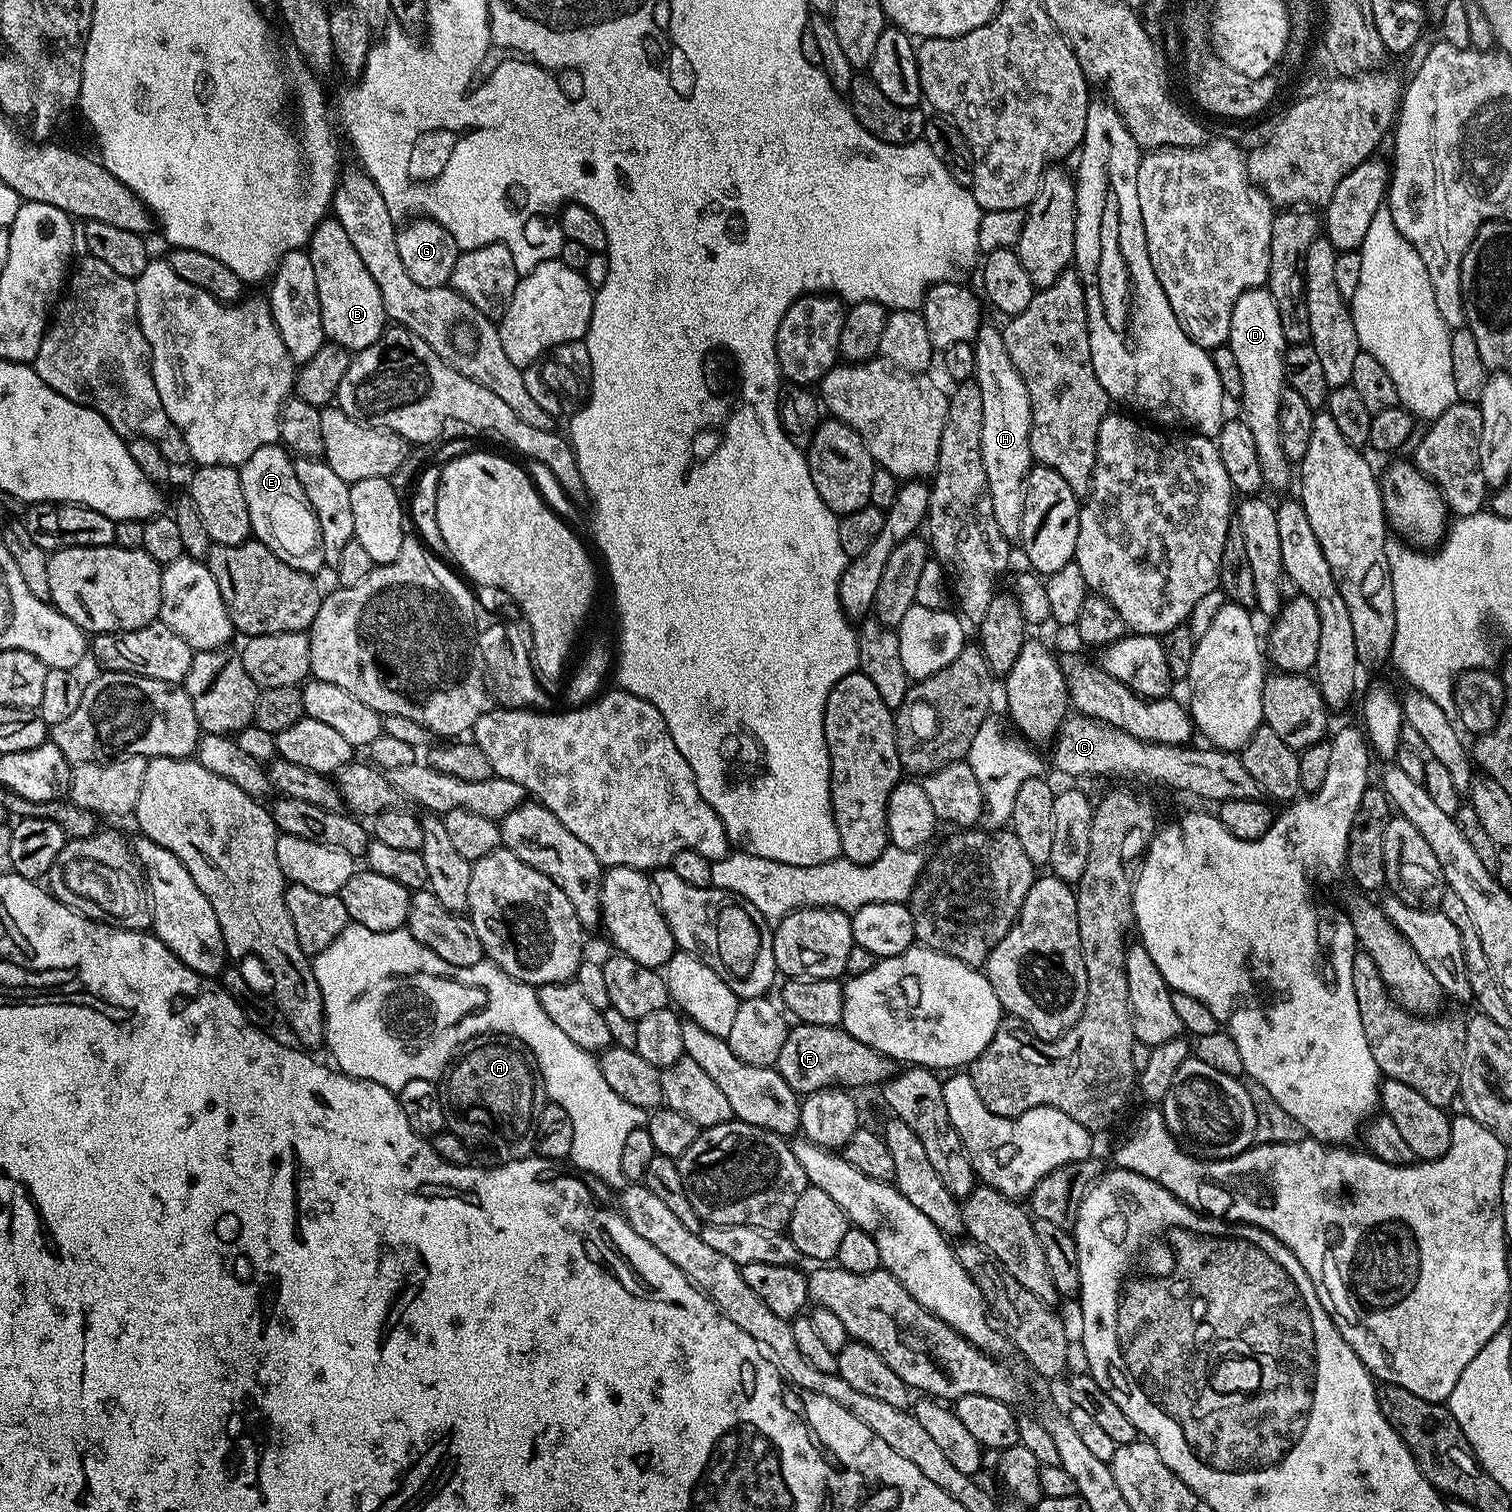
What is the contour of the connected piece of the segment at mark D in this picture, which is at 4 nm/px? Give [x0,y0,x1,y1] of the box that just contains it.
[1226,287,1294,488]

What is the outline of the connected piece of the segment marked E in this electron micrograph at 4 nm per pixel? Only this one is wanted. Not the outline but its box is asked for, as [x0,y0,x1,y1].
[239,443,325,574]

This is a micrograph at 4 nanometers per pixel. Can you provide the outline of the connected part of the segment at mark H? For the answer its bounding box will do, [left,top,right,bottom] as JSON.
[972,323,1034,542]

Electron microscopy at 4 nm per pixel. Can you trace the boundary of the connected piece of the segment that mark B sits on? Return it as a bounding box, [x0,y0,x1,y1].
[306,218,386,354]

